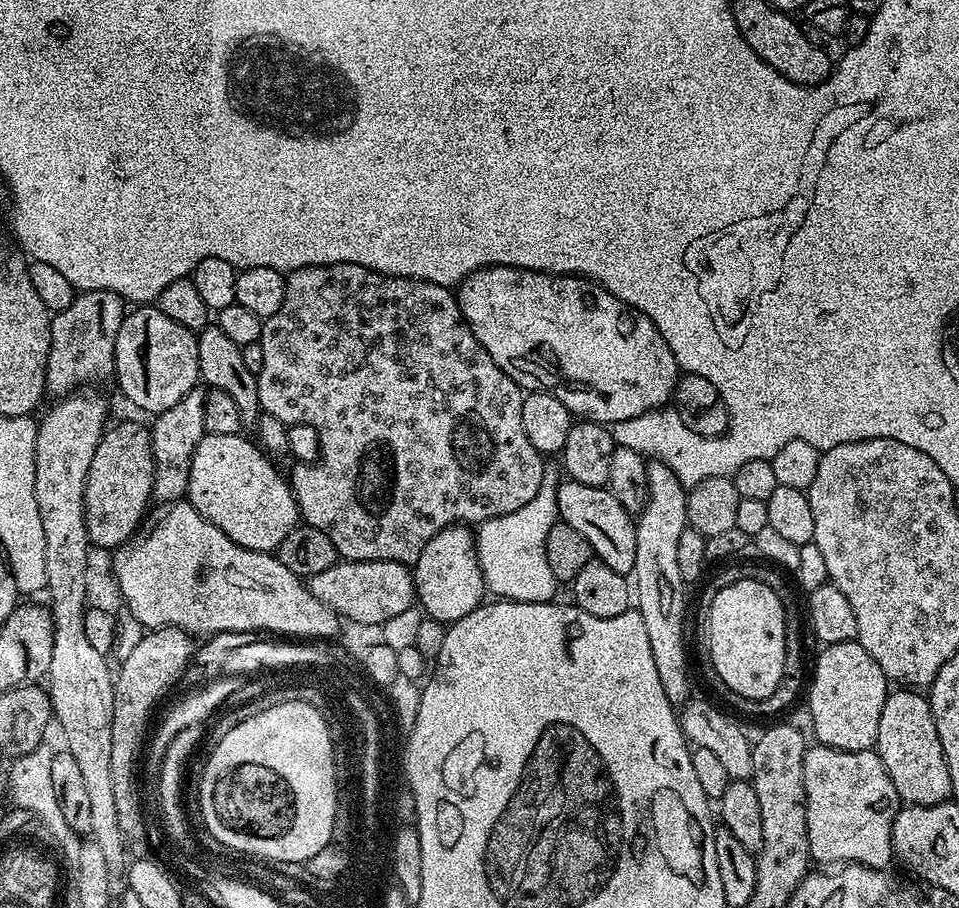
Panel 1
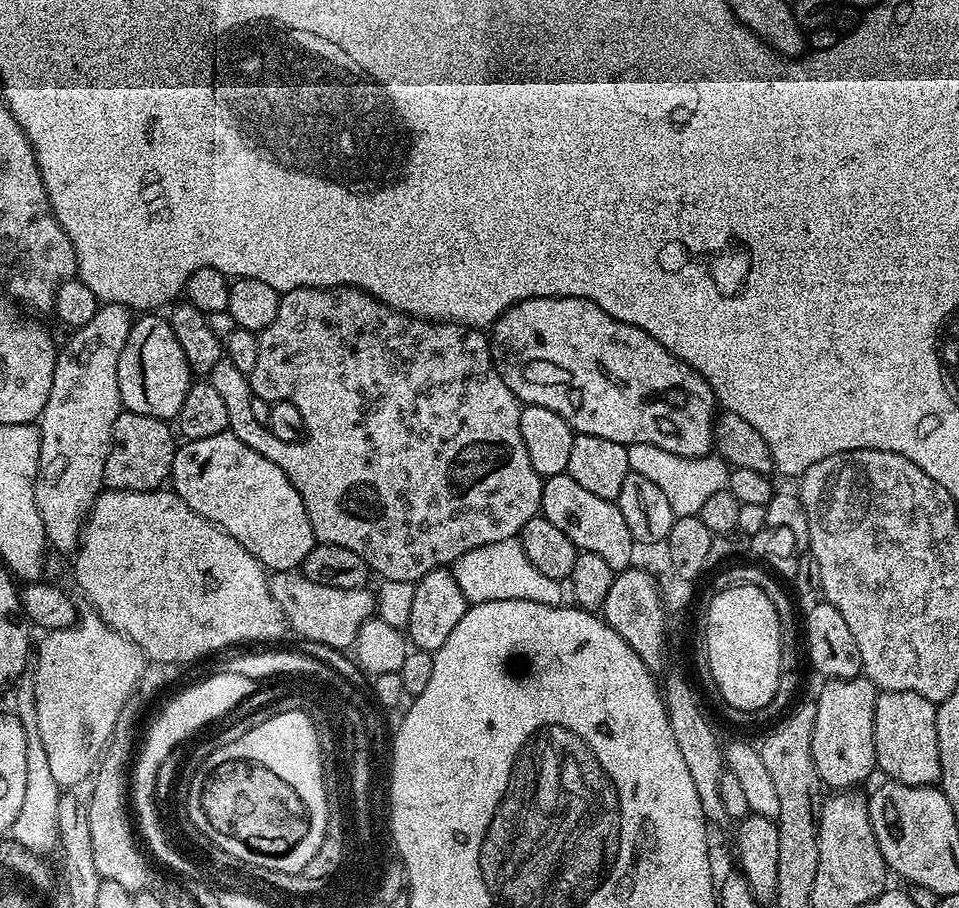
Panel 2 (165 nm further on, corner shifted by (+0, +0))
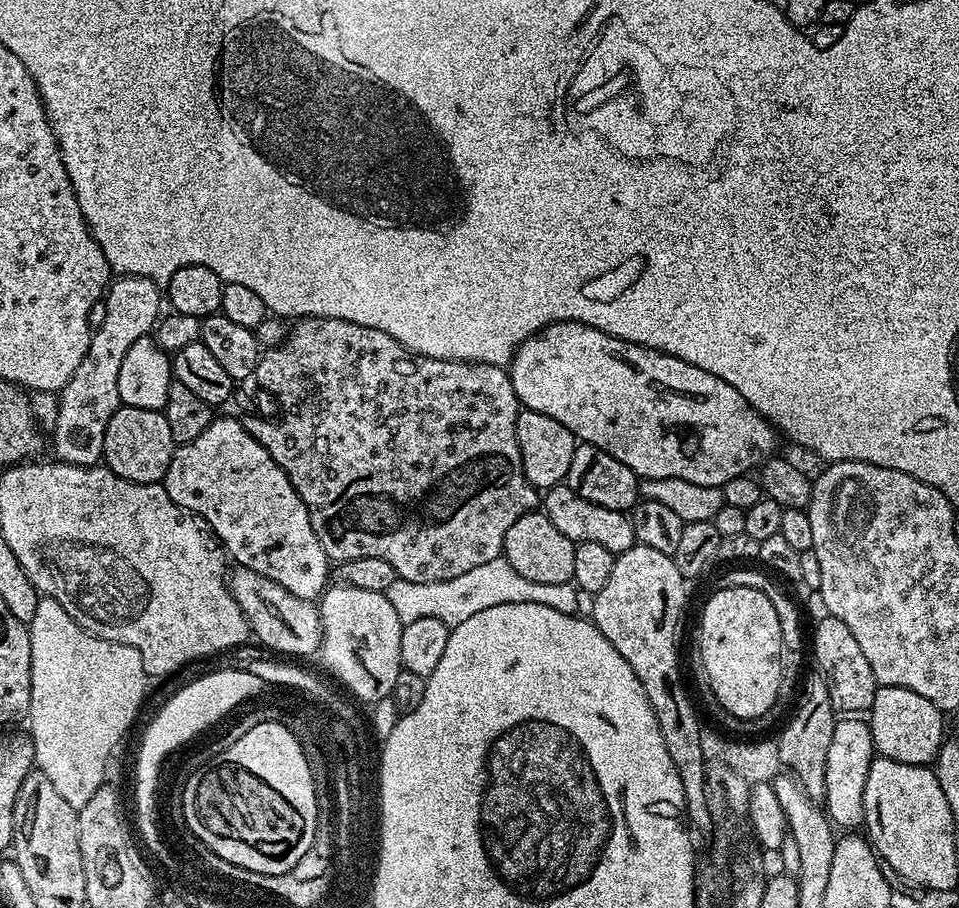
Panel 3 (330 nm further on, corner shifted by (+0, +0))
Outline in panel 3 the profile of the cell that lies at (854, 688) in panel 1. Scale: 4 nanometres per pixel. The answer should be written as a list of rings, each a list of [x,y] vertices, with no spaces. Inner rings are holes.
[[[837,719],[834,738],[830,738],[830,751],[826,753],[826,786],[822,801],[824,811],[837,829],[856,830],[863,825],[864,787],[873,759],[872,731],[868,729],[867,719]]]

